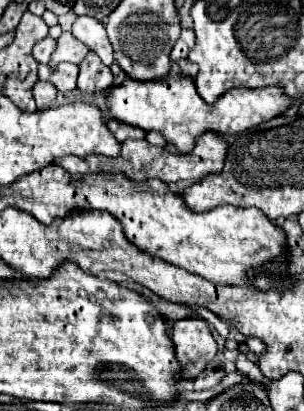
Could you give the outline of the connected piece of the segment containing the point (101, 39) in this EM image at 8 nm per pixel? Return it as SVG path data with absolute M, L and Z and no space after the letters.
M79 16L73 22L71 34L79 42L83 42L91 52L95 52L105 66L111 66L115 62L113 50L111 50L111 42L107 40L107 34L105 34L105 26L101 22L97 22L95 18Z

